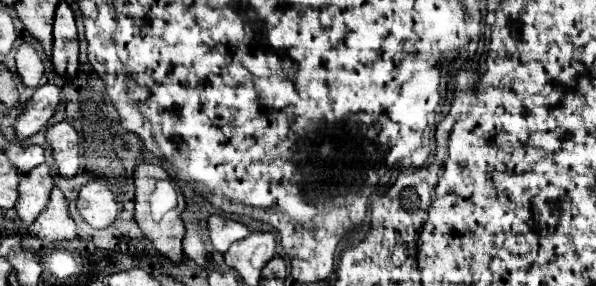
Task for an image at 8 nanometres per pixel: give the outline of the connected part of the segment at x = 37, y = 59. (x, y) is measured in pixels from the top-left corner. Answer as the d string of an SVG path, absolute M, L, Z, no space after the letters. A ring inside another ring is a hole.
M22 40L16 48L16 70L26 86L38 86L44 76L44 62L32 40Z

